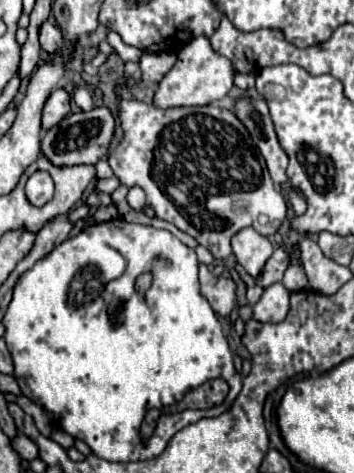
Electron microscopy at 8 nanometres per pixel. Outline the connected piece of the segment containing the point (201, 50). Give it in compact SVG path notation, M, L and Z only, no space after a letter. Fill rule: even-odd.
M194 38L188 42L176 58L176 64L168 70L168 74L160 80L154 96L154 104L160 108L172 108L172 106L206 106L220 98L224 98L230 88L234 86L234 70L230 60L224 56L218 56L208 38Z

